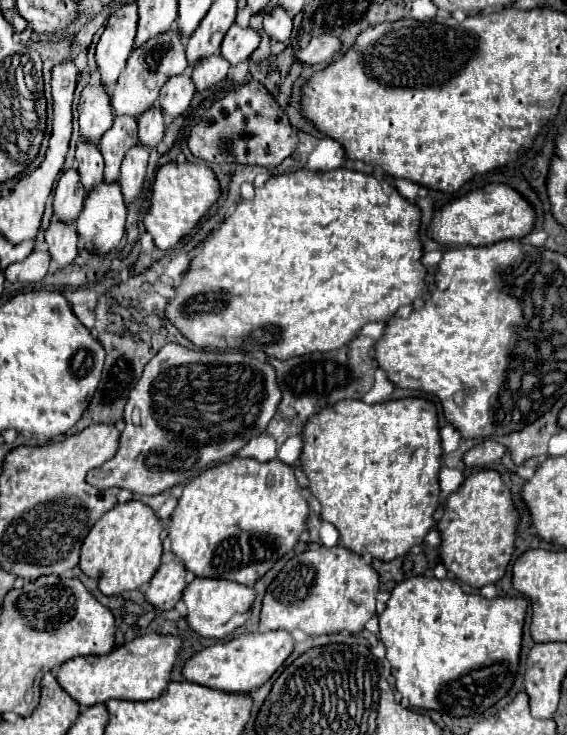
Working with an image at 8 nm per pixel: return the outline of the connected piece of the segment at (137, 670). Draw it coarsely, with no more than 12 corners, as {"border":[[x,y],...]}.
{"border":[[144,634],[56,672],[80,704],[156,700],[182,638]]}

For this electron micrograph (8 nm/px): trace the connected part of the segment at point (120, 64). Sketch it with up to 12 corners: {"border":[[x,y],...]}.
{"border":[[136,4],[108,18],[96,64],[106,90],[126,66],[136,36]]}

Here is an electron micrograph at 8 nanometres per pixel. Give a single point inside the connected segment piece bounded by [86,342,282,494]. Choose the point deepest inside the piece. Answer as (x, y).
(192, 407)

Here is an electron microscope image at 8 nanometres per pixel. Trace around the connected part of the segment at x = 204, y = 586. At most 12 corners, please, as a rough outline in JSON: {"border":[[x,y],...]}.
{"border":[[198,578],[184,590],[188,624],[224,638],[250,618],[256,590]]}

